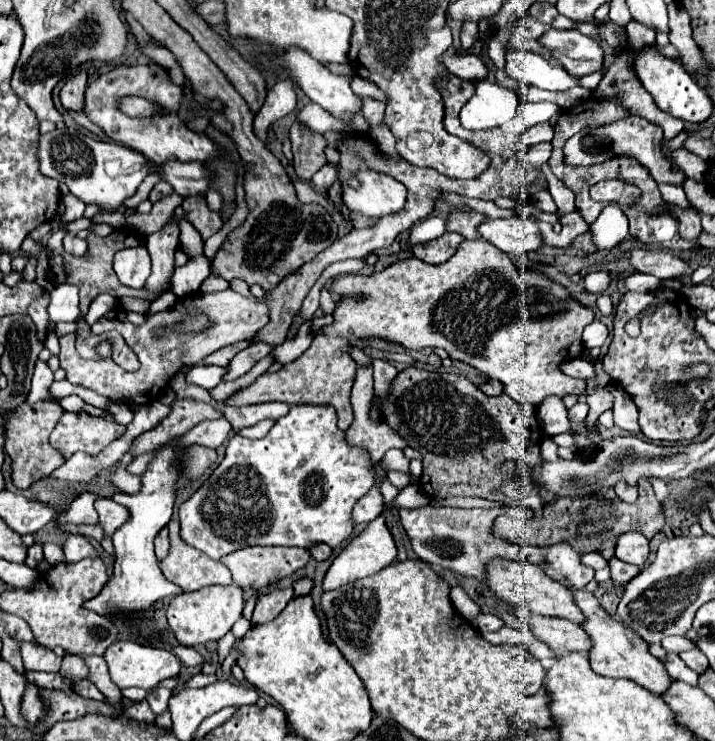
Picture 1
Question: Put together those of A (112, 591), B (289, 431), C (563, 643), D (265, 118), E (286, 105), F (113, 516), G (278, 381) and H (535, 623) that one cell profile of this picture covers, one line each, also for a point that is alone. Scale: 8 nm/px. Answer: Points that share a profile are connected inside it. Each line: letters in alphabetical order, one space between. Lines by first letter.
A
B
C H
D E
F
G

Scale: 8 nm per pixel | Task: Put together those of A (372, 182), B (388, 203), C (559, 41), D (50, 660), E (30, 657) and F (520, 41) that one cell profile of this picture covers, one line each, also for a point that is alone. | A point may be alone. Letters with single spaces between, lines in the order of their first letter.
A B
C
D E
F

